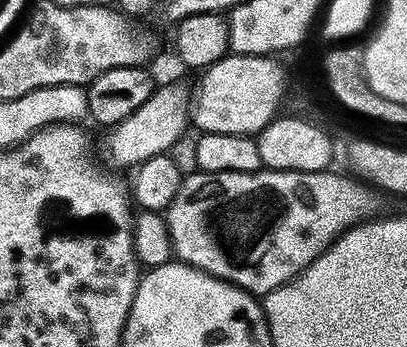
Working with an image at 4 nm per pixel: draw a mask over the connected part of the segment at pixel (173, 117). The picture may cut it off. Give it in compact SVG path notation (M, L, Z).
M171 82L156 87L151 98L143 102L134 114L112 127L107 140L107 150L113 163L131 168L152 157L164 155L171 149L188 129L191 118L191 90L179 83Z

